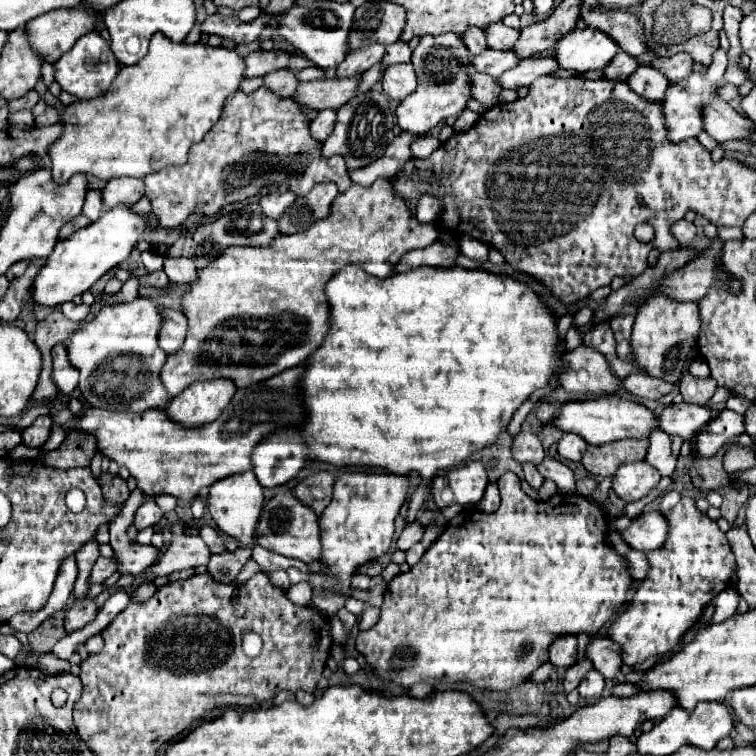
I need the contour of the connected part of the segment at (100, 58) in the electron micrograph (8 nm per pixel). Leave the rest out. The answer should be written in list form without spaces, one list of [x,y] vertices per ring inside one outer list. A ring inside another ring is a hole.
[[[88,32],[54,64],[54,78],[60,88],[76,98],[96,98],[104,94],[118,74],[118,60],[114,58],[108,42],[98,32]]]

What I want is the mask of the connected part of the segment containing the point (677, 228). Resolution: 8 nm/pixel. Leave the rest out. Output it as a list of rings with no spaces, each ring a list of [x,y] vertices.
[[[678,220],[678,222],[674,222],[674,224],[670,226],[670,232],[672,232],[672,236],[678,240],[680,246],[688,246],[688,244],[694,240],[694,236],[696,236],[696,226],[694,226],[692,222]]]

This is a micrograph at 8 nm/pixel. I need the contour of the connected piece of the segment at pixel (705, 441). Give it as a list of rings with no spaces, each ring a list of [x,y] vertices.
[[[722,410],[712,424],[706,424],[694,438],[694,450],[698,456],[714,456],[726,442],[734,442],[744,432],[744,418],[732,410]]]

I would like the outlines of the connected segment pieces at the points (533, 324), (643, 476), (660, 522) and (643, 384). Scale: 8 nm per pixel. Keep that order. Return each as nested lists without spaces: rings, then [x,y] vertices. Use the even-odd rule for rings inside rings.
[[[348,264],[328,280],[328,284],[324,286],[324,294],[330,306],[330,328],[322,344],[304,362],[304,376],[300,376],[300,388],[304,388],[304,410],[308,412],[308,420],[304,420],[304,428],[280,428],[280,432],[272,432],[272,436],[268,436],[268,440],[264,440],[264,444],[258,444],[256,452],[252,452],[252,472],[264,488],[274,488],[290,482],[298,476],[302,468],[306,468],[306,462],[328,462],[336,468],[368,466],[399,475],[418,472],[422,474],[424,482],[432,482],[436,472],[450,470],[462,460],[466,460],[472,452],[494,444],[496,436],[506,430],[518,406],[528,400],[534,390],[544,388],[552,374],[558,376],[562,372],[562,354],[556,352],[558,332],[554,314],[526,284],[508,276],[496,276],[482,270],[420,266],[408,272],[394,272],[392,276],[380,280],[360,270],[360,266]]]
[[[648,462],[620,464],[612,478],[612,492],[624,502],[636,502],[644,498],[660,480],[660,472]]]
[[[642,512],[626,530],[620,530],[622,540],[640,552],[650,552],[664,544],[668,534],[668,524],[660,512]]]
[[[644,374],[626,376],[622,386],[628,394],[632,394],[636,400],[642,400],[642,402],[658,400],[658,398],[670,394],[670,390],[672,390],[672,384],[668,384],[664,380],[658,380],[658,378],[644,376]]]

